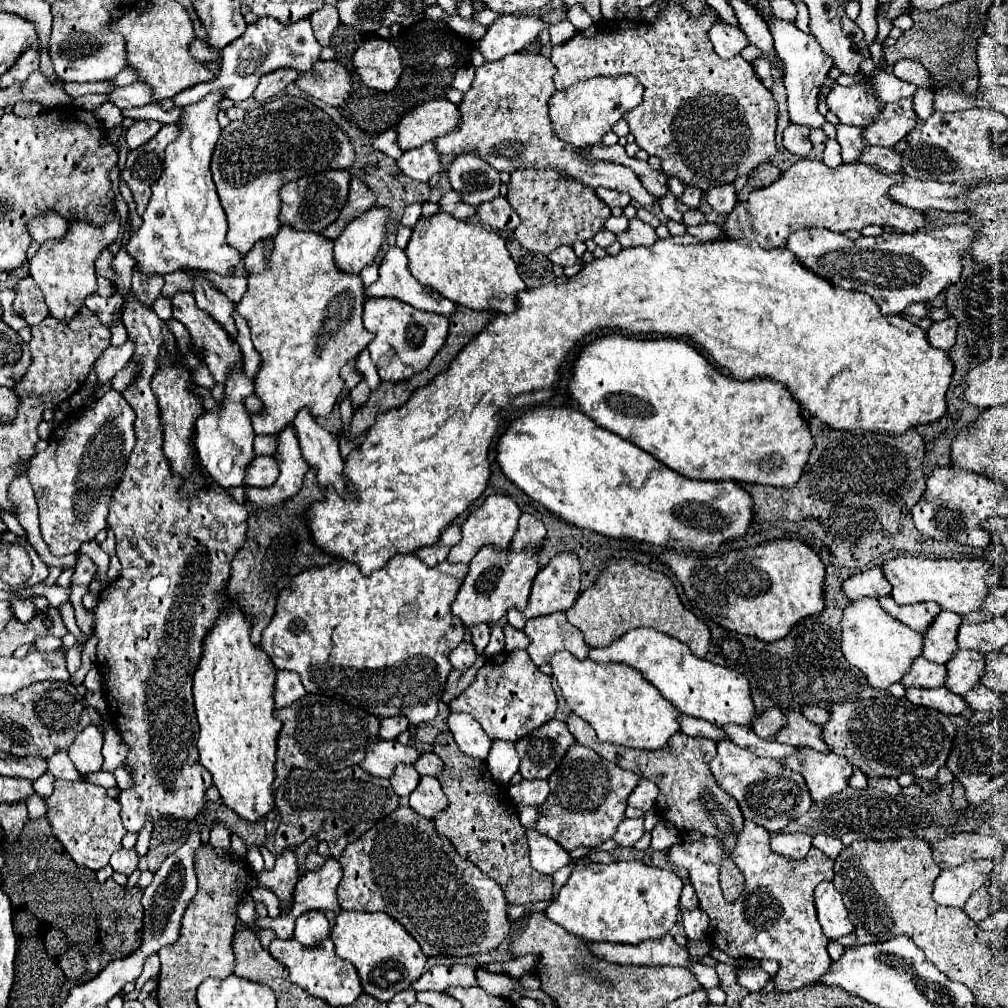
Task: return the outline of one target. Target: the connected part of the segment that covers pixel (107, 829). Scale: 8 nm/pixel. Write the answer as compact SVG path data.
M55 781L53 795L45 799L47 819L57 841L67 849L73 861L87 869L101 869L109 865L109 857L121 849L121 839L127 833L121 825L119 801L109 797L103 787L87 781Z

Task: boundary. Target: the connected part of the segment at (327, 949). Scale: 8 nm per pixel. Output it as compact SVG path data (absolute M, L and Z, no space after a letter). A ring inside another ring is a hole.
M329 937L313 947L305 947L297 939L289 939L289 941L273 939L269 945L269 953L289 969L291 983L303 987L307 993L327 1001L329 1005L335 1005L335 1007L351 1005L363 993L355 965L351 961L343 961L335 955L335 947Z

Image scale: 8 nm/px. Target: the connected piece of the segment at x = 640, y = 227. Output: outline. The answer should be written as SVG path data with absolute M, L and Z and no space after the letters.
M631 219L627 231L617 233L617 241L623 247L635 247L635 245L647 245L647 247L651 247L651 243L655 243L655 239L657 239L655 229L645 225L639 219Z

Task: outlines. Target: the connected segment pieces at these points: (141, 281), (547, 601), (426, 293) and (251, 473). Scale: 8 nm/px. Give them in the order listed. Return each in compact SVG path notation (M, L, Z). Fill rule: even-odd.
M133 271L133 287L131 287L131 293L135 295L135 299L141 305L153 307L155 299L159 297L161 287L163 287L163 275L143 277L139 271Z
M563 551L559 555L555 555L547 567L543 567L535 581L533 581L533 589L531 589L531 597L529 597L529 603L523 611L517 611L517 609L511 609L507 613L507 621L509 625L513 625L515 629L523 629L525 623L533 617L539 617L539 615L549 615L549 613L555 613L555 611L567 611L577 595L579 595L579 577L581 577L581 561L579 561L579 555L575 551Z
M391 247L379 265L379 279L365 287L367 299L375 297L393 297L419 311L429 311L437 315L451 317L455 313L455 303L435 295L435 291L413 281L413 275L407 271L407 255L399 247Z
M255 457L247 469L247 485L251 487L269 487L279 477L279 467L275 457Z

